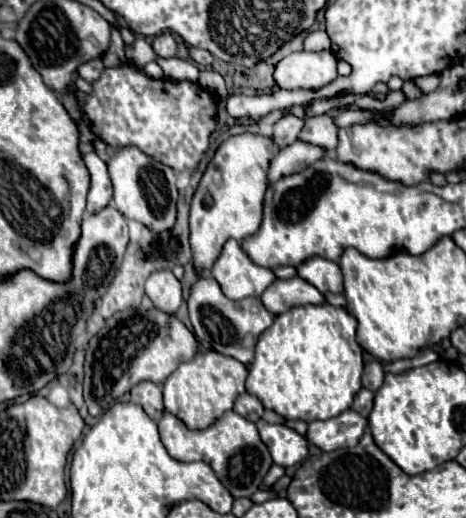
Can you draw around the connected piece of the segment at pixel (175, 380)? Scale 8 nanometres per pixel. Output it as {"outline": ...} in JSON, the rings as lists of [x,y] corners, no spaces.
{"outline":[[[200,351],[192,361],[178,365],[178,369],[164,381],[164,407],[188,429],[206,429],[222,417],[222,413],[234,407],[236,397],[244,393],[246,377],[248,371],[240,361],[214,351]]]}

